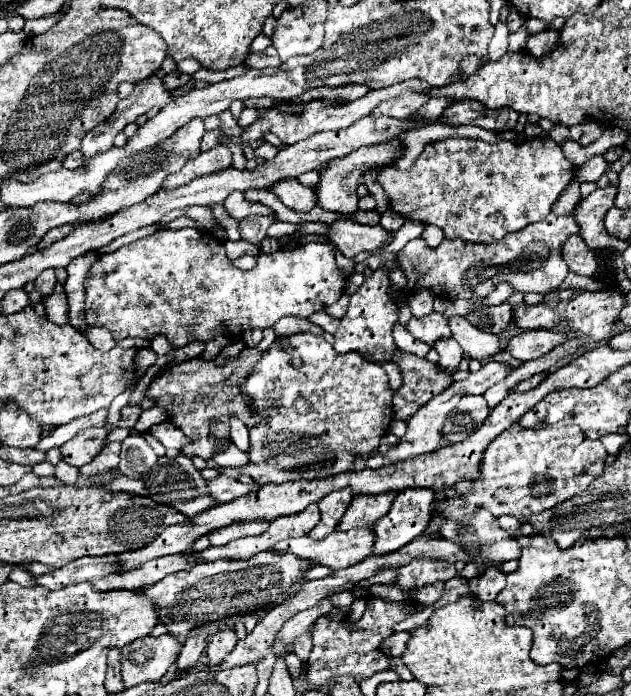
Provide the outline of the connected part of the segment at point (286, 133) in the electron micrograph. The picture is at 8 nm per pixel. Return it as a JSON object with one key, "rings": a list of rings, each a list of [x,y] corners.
{"rings":[[[409,80],[409,82],[395,84],[395,86],[385,86],[385,88],[379,88],[379,90],[371,90],[369,94],[365,94],[365,96],[359,98],[359,100],[353,100],[353,102],[351,102],[349,106],[345,106],[345,108],[327,108],[327,104],[323,104],[323,102],[319,102],[319,100],[313,100],[313,102],[305,104],[305,108],[303,108],[299,114],[287,114],[287,112],[279,112],[279,110],[273,108],[273,110],[265,112],[259,120],[255,120],[251,126],[247,126],[245,132],[239,136],[239,140],[241,140],[241,146],[247,146],[251,140],[257,140],[257,138],[261,138],[265,132],[273,130],[273,134],[275,134],[277,138],[281,138],[285,146],[291,146],[291,144],[297,144],[297,142],[305,140],[305,138],[309,138],[309,136],[313,136],[313,134],[317,134],[317,132],[347,128],[347,126],[351,126],[353,122],[357,122],[359,118],[369,116],[371,110],[373,110],[379,102],[383,102],[383,100],[387,100],[387,98],[393,98],[393,96],[399,96],[399,94],[405,92],[405,90],[427,90],[427,88],[433,88],[433,86],[429,86],[429,84],[421,82],[421,80]]]}

